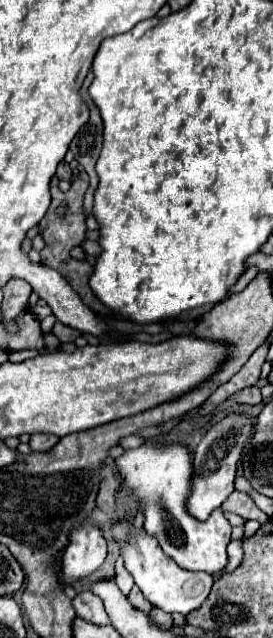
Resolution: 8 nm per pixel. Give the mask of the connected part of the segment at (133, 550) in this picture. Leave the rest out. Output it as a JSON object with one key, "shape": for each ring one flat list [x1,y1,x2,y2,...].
{"shape":[[128,520,116,522,112,526,112,536,120,546,120,554,124,558,126,570,132,574,134,582,140,586,142,594,150,603,166,612,182,612,182,616,202,606,214,584,212,574,182,570,172,558,164,554,156,536,150,536,148,532,144,532,144,528,134,528,132,522]]}

